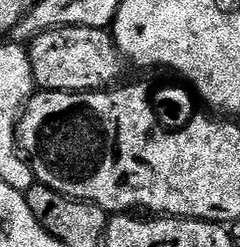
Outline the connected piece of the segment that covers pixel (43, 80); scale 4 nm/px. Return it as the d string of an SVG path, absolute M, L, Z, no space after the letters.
M55 28L38 34L27 45L37 89L45 92L98 92L117 83L126 61L116 47L116 37L106 28Z

